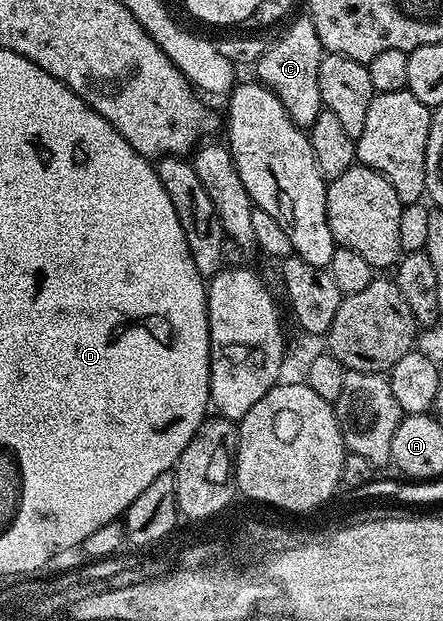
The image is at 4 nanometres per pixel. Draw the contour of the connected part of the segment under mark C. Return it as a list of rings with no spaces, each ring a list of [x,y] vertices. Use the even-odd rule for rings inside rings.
[[[302,16],[299,22],[292,23],[283,32],[279,42],[269,43],[267,51],[260,56],[256,65],[257,81],[277,96],[291,120],[303,128],[309,128],[324,109],[318,79],[318,69],[323,57],[324,51],[316,36],[314,23],[309,17]]]

